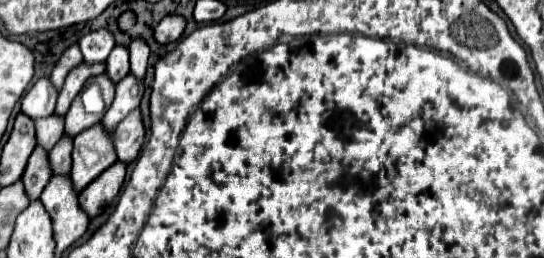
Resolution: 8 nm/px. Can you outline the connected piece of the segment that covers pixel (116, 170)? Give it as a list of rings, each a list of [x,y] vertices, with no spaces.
[[[115,162],[111,168],[107,168],[101,178],[95,178],[81,194],[79,194],[79,206],[85,210],[89,220],[103,214],[103,210],[115,200],[119,194],[123,180],[125,180],[125,168],[127,164]]]

